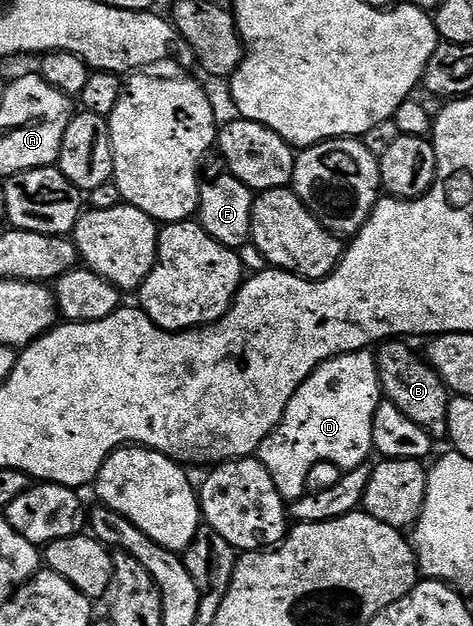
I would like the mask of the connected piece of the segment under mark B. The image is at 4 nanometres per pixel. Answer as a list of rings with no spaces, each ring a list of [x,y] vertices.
[[[389,339],[379,346],[377,365],[381,394],[408,419],[431,434],[433,440],[445,440],[448,434],[450,391],[427,360],[421,354],[419,357],[408,345],[411,344],[404,339]]]

